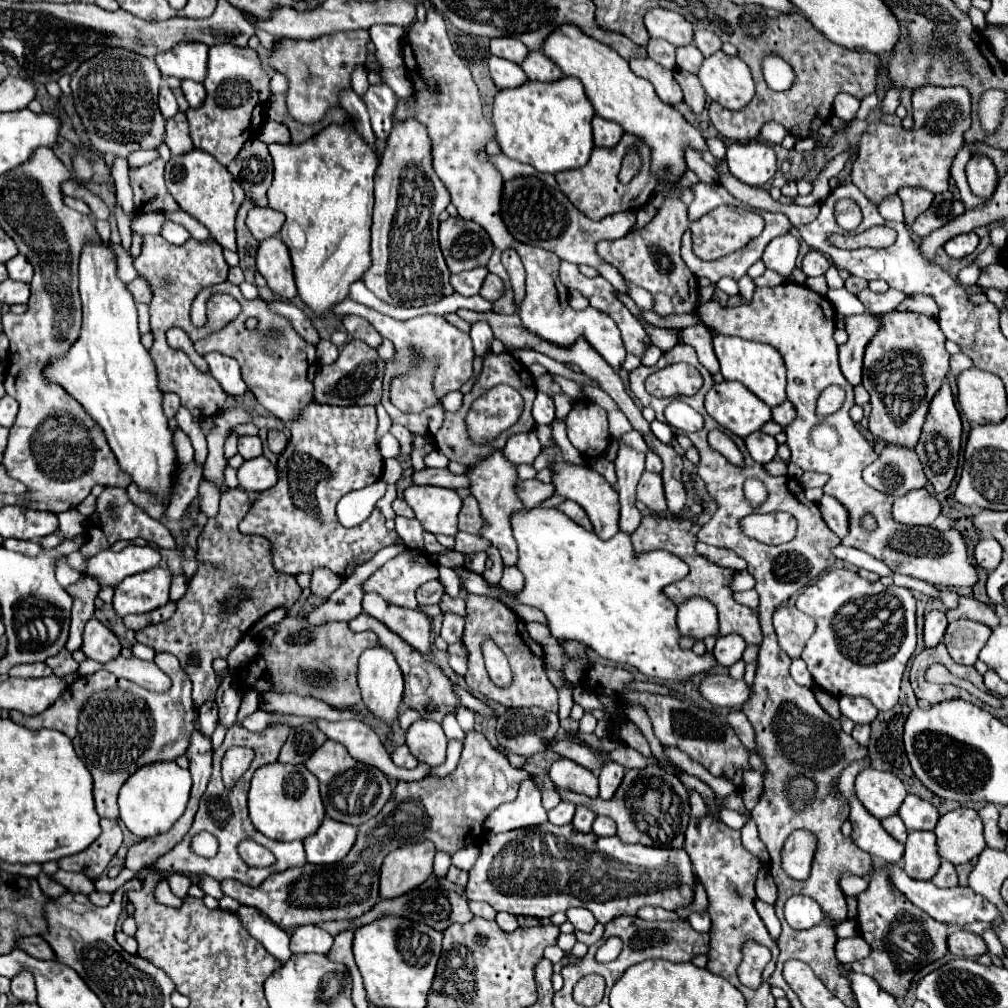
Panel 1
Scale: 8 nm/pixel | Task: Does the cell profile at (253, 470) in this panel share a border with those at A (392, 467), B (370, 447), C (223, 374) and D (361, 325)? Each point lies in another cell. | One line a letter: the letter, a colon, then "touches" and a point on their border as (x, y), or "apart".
A: apart
B: touches (274, 484)
C: apart
D: apart

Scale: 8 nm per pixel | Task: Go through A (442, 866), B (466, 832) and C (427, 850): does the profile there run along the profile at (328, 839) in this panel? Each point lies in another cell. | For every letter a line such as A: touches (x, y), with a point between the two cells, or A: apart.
A: apart
B: touches (341, 859)
C: apart

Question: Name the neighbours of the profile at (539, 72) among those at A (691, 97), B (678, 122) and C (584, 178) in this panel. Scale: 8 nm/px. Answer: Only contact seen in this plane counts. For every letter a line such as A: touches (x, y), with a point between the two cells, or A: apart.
A: apart
B: touches (553, 62)
C: apart

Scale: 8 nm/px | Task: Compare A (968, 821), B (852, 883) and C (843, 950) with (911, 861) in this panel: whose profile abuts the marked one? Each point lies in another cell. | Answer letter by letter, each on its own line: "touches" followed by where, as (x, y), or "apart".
A: touches (936, 846)
B: apart
C: apart

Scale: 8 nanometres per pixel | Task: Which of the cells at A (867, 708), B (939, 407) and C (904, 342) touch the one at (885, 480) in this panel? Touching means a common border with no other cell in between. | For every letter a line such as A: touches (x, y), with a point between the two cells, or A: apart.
A: apart
B: touches (920, 463)
C: touches (899, 445)

